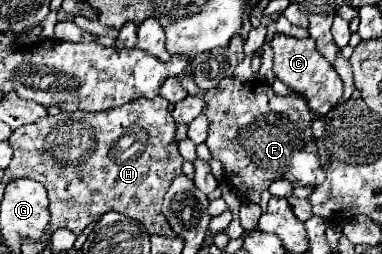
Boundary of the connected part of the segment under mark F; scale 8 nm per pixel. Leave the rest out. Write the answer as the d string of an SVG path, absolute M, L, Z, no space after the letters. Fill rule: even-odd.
M181 76L180 84L191 96L203 98L203 114L211 122L207 136L211 156L223 164L223 180L235 186L245 202L259 204L261 192L279 178L295 186L315 184L315 170L319 168L317 144L311 132L315 114L303 96L277 96L267 82L259 80L243 84L237 78L223 78L217 88L201 90L191 76Z

